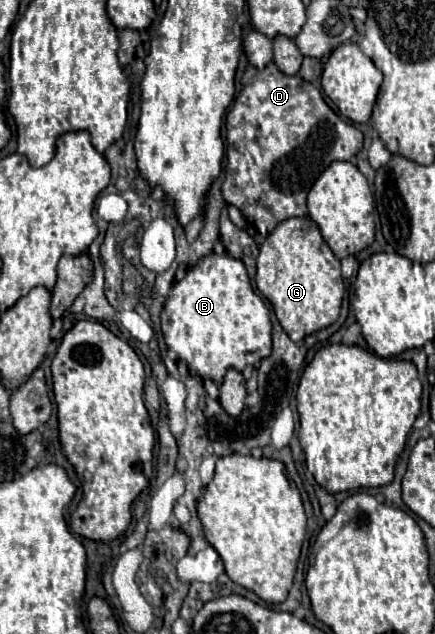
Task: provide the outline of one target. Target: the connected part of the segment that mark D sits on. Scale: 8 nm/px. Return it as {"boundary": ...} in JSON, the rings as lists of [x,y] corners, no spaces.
{"boundary":[[[269,62],[263,70],[249,66],[241,84],[243,88],[225,118],[227,164],[221,192],[225,202],[237,206],[245,220],[263,238],[267,238],[279,222],[295,216],[307,216],[307,192],[313,182],[331,162],[351,160],[363,148],[363,134],[353,124],[339,118],[325,104],[321,92],[313,84],[305,82],[301,76],[281,74],[273,62]]]}

